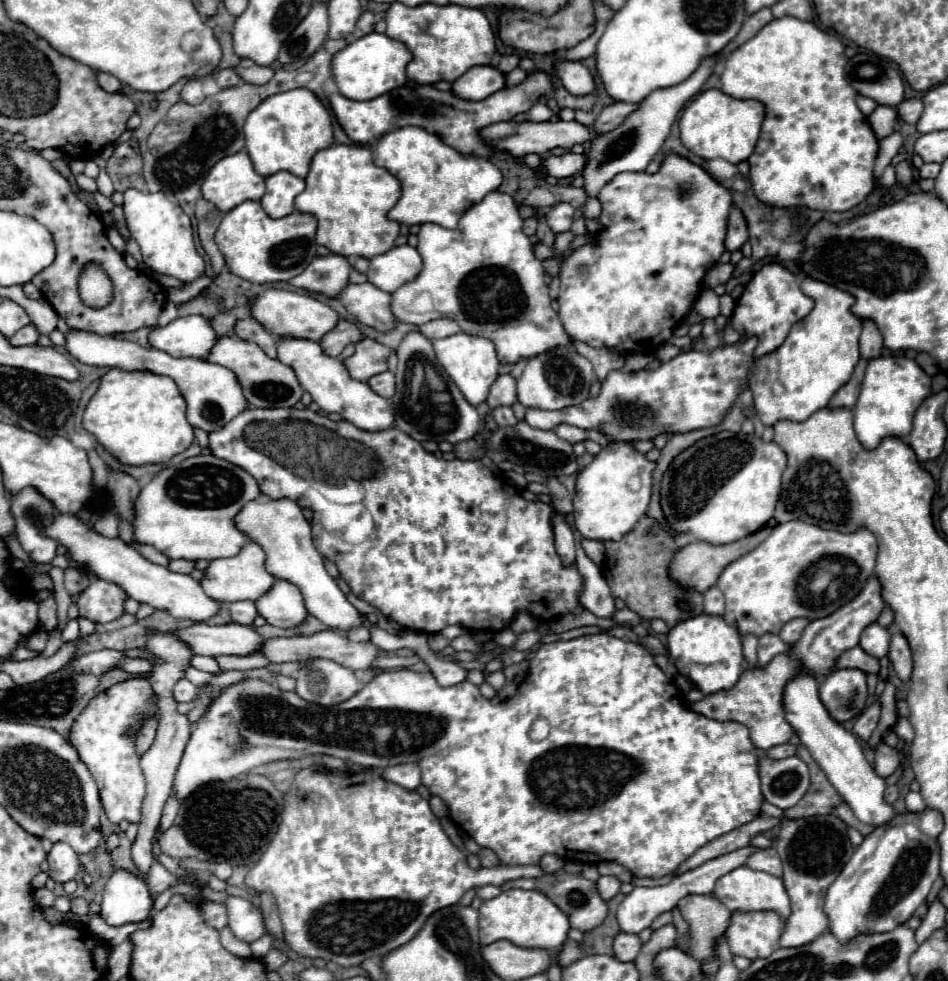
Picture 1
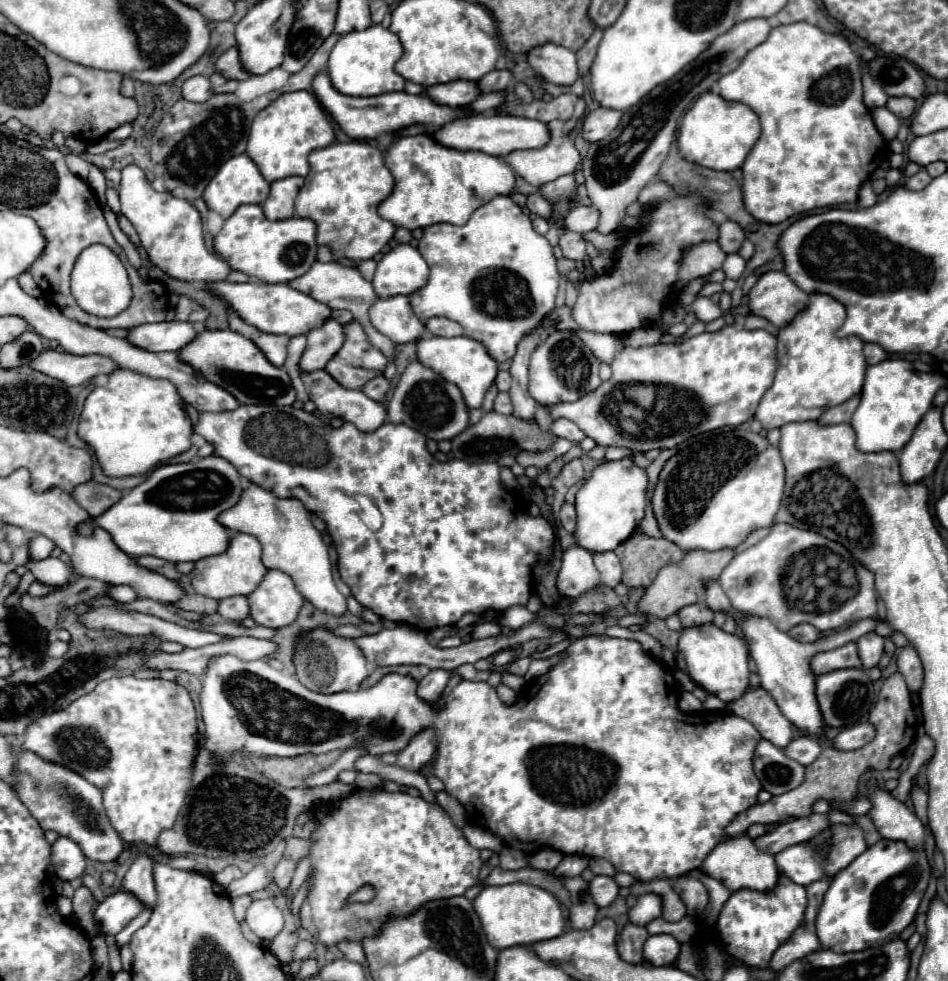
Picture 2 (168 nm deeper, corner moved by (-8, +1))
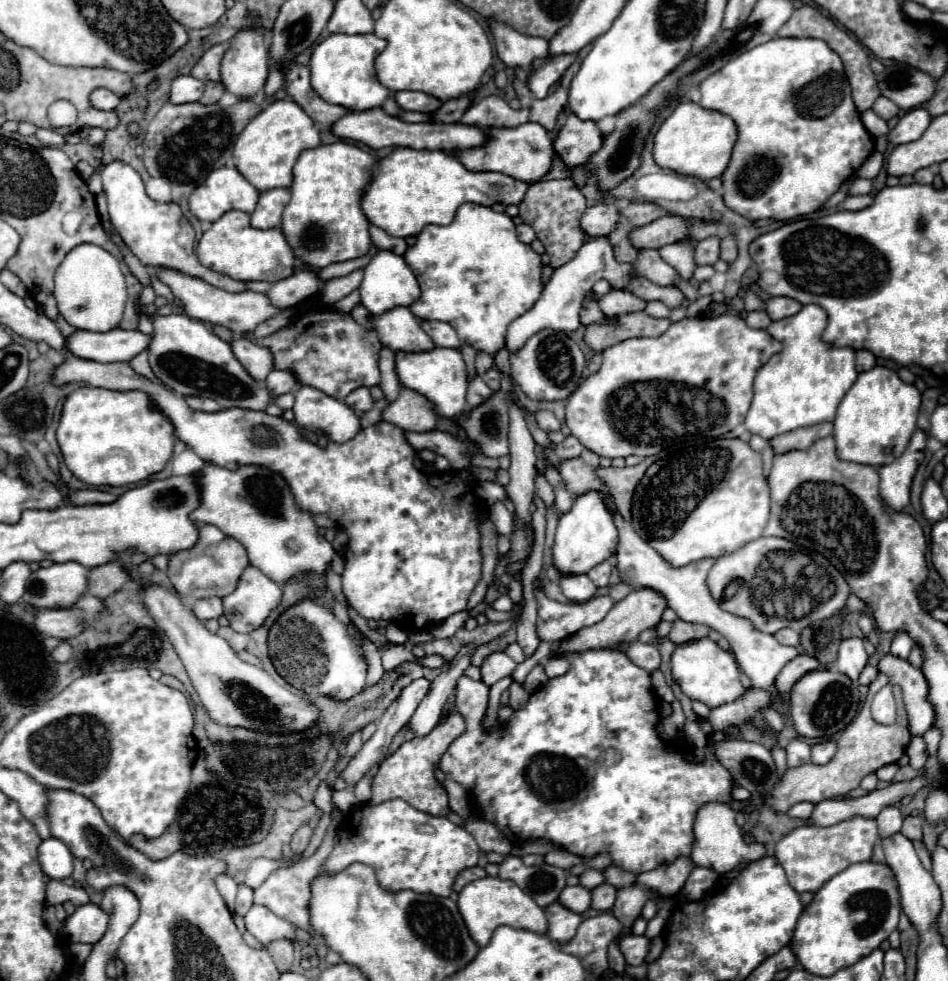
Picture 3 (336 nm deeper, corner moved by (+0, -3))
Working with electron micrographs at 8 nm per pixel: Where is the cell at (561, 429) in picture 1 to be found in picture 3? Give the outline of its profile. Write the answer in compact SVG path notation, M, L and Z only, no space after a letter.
M539 411L535 415L537 419L537 425L547 431L547 433L553 433L553 431L561 431L561 421L551 413L551 411Z

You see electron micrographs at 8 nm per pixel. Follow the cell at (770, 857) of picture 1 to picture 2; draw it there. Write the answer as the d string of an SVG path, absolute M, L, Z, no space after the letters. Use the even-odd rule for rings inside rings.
M853 823L853 825L831 825L831 839L829 839L829 843L825 847L813 847L809 841L797 843L797 845L791 845L791 847L779 851L775 855L775 861L777 861L779 873L789 877L797 885L807 887L813 881L819 881L823 877L829 877L829 879L835 877L841 869L845 869L865 849L867 849L867 843L865 843L863 831L861 831L861 827L857 823ZM823 851L827 851L825 857L823 857Z

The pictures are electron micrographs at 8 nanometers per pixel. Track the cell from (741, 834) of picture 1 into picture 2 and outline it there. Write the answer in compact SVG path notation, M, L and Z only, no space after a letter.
M893 673L883 681L883 687L879 691L877 703L869 713L869 723L877 727L877 735L871 743L857 751L837 751L833 747L825 747L821 755L805 767L805 783L797 787L797 791L787 791L785 795L771 797L769 803L755 803L747 811L739 813L729 827L725 829L725 837L741 835L747 831L753 823L781 823L793 817L807 817L811 813L811 805L817 799L827 801L853 801L857 799L857 781L859 777L869 769L887 769L891 759L905 753L905 749L913 743L917 733L917 719L911 705L911 693L905 685L905 679L899 673Z

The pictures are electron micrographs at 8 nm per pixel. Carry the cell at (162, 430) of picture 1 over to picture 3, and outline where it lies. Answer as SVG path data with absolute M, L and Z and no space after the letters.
M79 387L63 405L57 441L67 467L87 485L127 485L159 473L173 455L175 427L143 391Z

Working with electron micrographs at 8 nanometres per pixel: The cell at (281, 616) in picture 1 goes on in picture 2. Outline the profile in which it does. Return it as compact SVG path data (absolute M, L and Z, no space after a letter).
M269 569L257 591L247 595L249 617L261 627L285 627L295 621L303 607L303 595L295 589L291 577Z

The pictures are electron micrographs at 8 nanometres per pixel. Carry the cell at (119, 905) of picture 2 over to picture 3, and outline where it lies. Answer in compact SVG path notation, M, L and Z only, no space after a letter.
M95 903L77 907L77 911L65 921L65 933L71 941L97 943L109 925L109 913Z

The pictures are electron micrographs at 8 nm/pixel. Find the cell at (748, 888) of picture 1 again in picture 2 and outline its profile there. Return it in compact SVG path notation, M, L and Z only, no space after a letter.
M747 833L723 839L705 857L705 861L701 865L701 871L711 875L713 879L721 881L731 891L737 891L737 889L743 889L743 887L753 889L753 891L769 891L777 885L777 879L779 879L779 871L777 871L777 865L775 865L775 855L769 855L767 851L761 851Z

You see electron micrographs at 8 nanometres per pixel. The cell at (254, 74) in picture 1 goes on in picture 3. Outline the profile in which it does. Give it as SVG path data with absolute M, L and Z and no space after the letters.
M213 45L199 61L197 65L193 67L193 77L201 79L201 81L219 81L221 79L221 73L219 73L219 67L221 67L221 59L223 59L223 53L225 53L225 47L223 45Z

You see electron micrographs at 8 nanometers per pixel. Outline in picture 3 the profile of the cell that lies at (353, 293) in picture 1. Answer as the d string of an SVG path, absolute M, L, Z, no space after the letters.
M393 307L379 317L373 317L373 329L379 335L381 345L393 351L427 351L433 349L433 341L421 331L417 317L409 307Z

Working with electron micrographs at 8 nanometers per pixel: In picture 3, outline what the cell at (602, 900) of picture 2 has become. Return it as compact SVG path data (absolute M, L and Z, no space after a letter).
M583 885L565 887L565 891L561 891L561 899L559 901L565 903L565 907L569 907L571 911L577 911L581 915L591 905L591 891L585 889Z

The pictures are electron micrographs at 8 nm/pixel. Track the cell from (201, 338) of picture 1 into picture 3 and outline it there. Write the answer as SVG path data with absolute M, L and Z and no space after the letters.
M115 327L107 333L77 331L71 337L67 337L67 343L69 351L75 357L99 363L113 363L113 361L131 361L133 357L137 357L141 351L149 347L151 335Z

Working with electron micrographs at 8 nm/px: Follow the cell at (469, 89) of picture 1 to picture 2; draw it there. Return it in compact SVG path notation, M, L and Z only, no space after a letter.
M449 81L427 87L425 95L429 95L429 99L437 99L437 103L445 103L447 107L463 107L481 93L473 81Z

